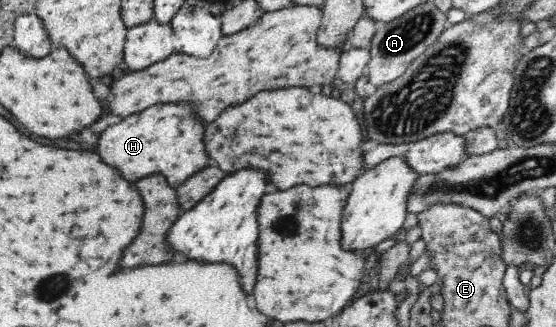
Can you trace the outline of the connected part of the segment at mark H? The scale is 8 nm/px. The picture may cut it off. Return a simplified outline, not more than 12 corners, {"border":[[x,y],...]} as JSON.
{"border":[[188,104],[108,126],[96,150],[130,182],[177,189],[210,165]]}

